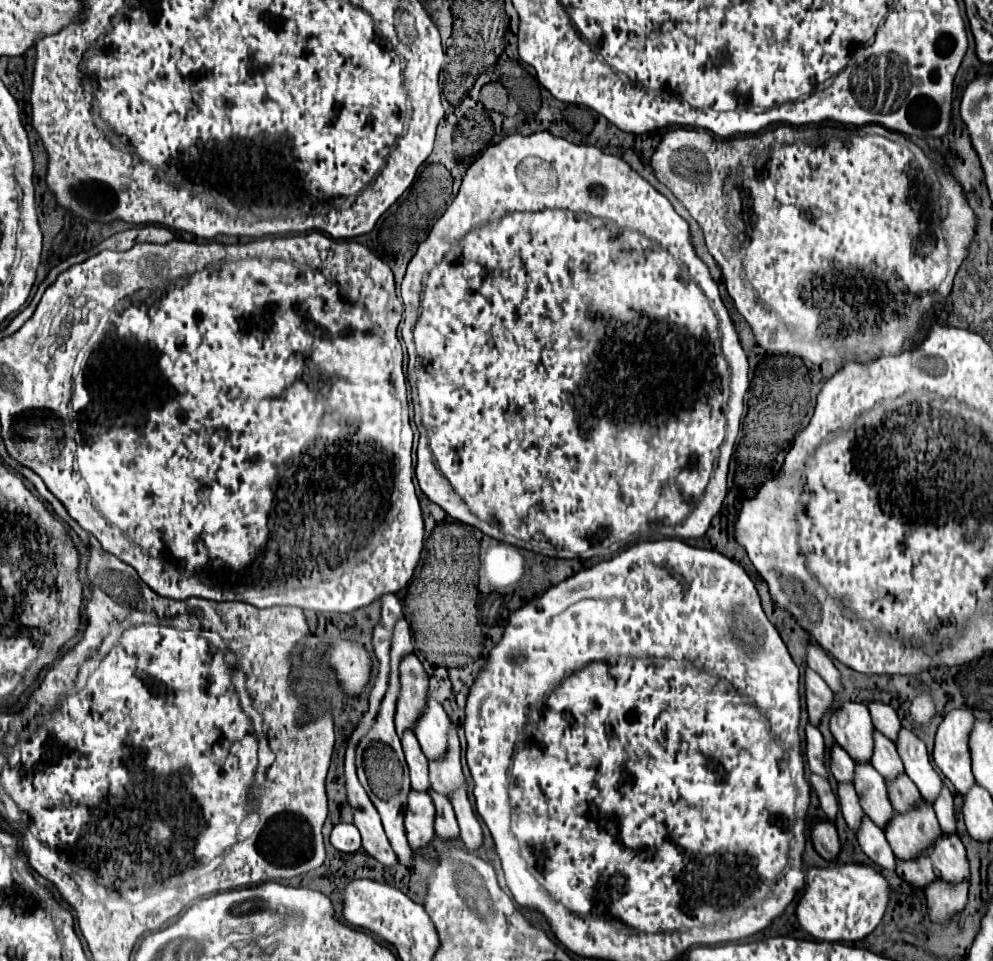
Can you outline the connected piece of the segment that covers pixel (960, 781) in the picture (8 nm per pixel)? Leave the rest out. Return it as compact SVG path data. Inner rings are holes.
M955 708L945 714L935 734L933 760L961 794L965 794L975 784L967 746L967 732L971 732L973 720L975 718L971 710Z

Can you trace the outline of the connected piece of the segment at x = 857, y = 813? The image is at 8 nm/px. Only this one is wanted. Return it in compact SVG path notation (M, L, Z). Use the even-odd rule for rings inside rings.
M839 782L837 784L837 800L839 800L839 808L841 808L841 814L847 822L847 826L855 832L859 828L859 820L863 816L863 810L859 806L859 798L853 790L853 784Z

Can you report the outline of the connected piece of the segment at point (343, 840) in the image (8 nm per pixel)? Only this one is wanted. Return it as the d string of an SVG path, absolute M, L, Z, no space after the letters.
M337 824L331 830L331 844L341 852L357 852L361 848L359 830L353 824Z

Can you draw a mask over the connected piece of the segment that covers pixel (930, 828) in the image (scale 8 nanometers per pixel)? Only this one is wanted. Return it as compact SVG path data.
M921 798L909 812L893 812L883 832L895 856L907 860L917 856L917 852L923 852L927 844L933 844L941 828L935 818L933 804Z

